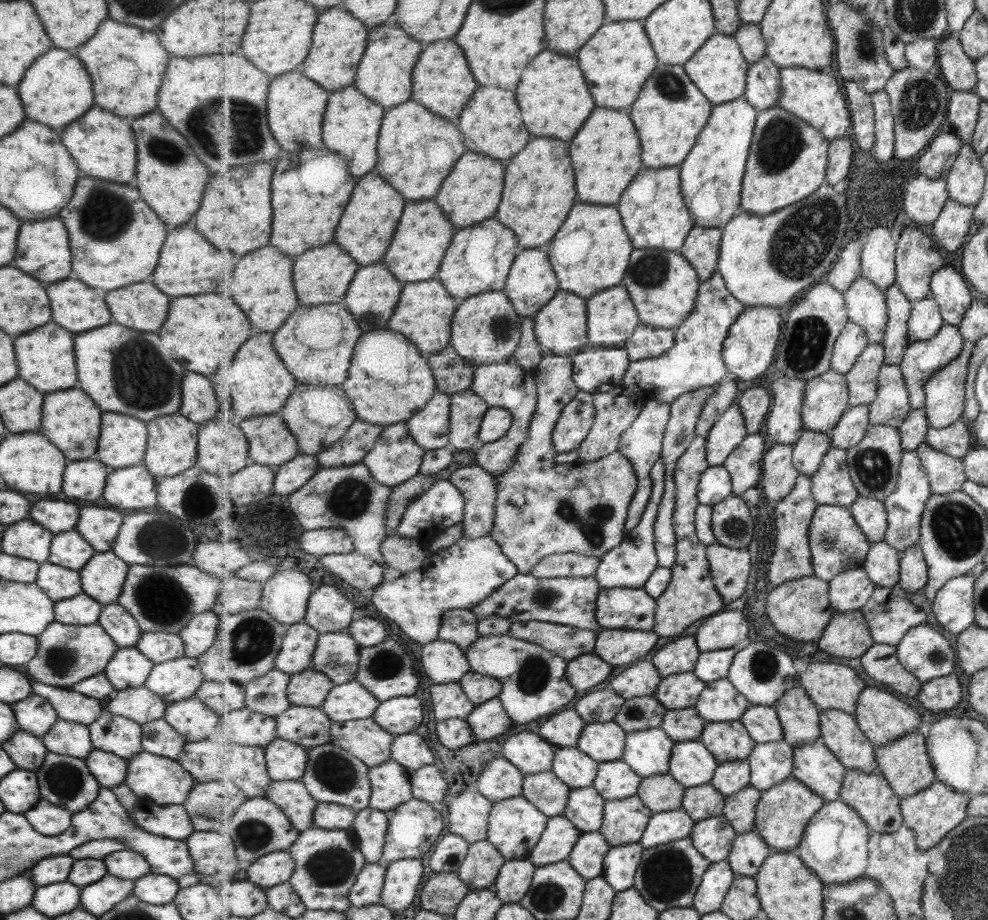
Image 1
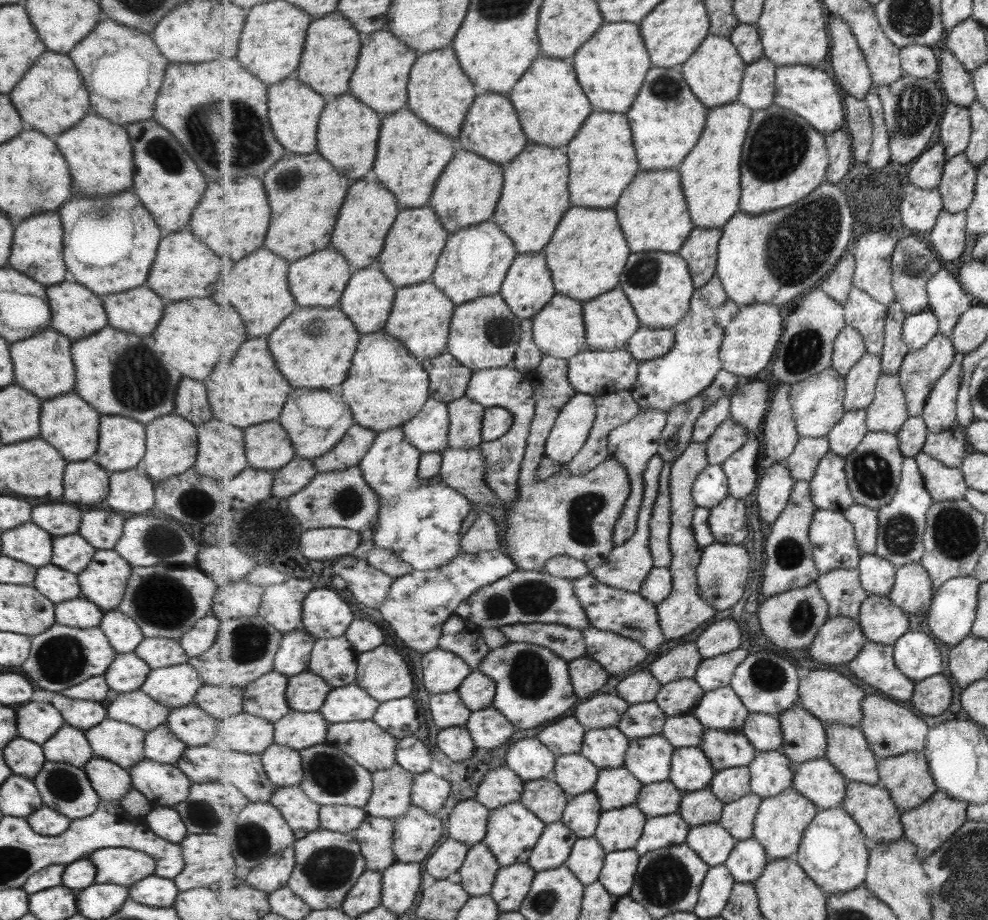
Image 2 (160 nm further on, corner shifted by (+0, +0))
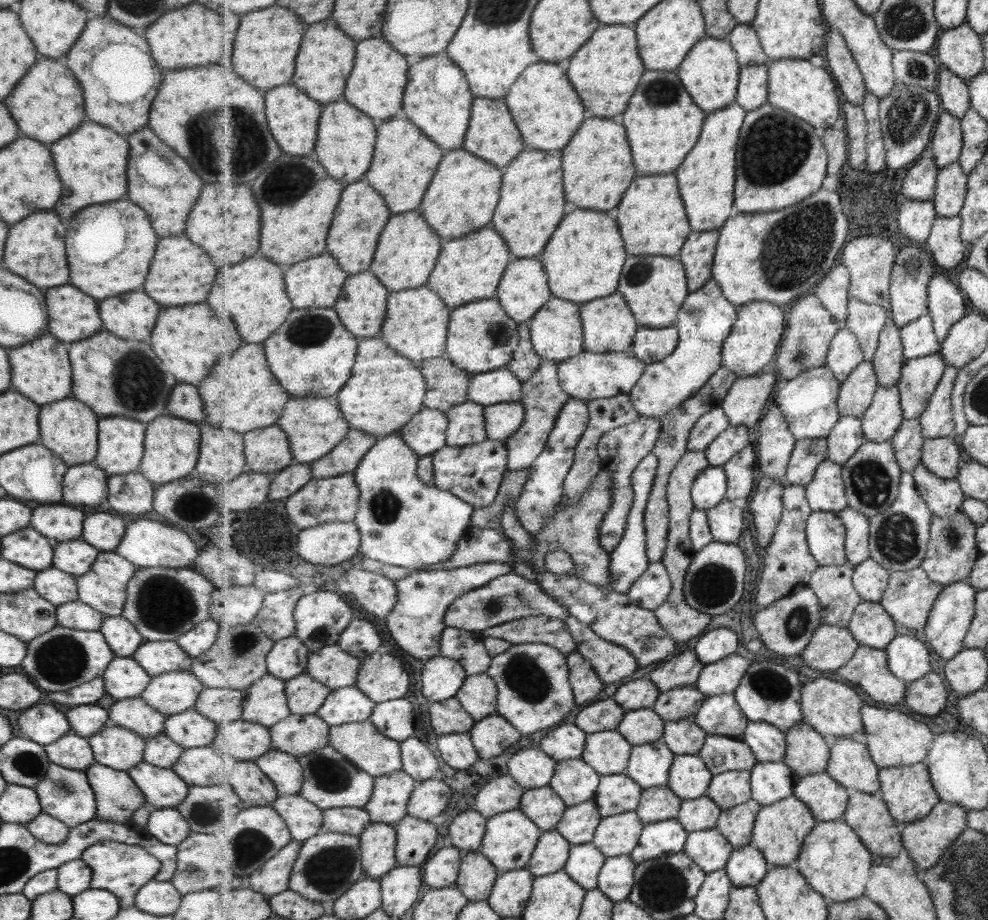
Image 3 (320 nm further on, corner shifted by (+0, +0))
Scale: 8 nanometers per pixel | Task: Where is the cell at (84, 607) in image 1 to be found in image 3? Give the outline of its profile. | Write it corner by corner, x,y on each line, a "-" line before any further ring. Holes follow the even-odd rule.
74,600
55,608
56,625
75,631
99,631
104,616
86,604

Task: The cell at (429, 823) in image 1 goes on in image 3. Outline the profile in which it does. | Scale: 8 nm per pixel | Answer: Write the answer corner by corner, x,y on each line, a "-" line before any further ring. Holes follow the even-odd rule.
410,814
395,824
395,828
398,830
398,866
423,866
437,844
439,830
428,820

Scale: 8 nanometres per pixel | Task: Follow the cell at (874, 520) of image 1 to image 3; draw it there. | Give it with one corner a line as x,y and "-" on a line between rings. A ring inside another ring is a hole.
850,506
838,512
846,524
847,557
854,567
871,559
870,517

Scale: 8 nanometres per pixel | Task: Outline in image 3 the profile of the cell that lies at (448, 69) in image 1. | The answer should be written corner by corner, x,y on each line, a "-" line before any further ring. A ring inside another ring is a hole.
447,52
422,57
410,67
403,111
431,140
446,152
464,148
474,107
470,82

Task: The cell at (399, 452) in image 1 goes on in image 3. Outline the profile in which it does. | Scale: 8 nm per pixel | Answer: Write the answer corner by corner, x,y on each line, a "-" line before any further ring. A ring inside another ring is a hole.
399,433
380,437
354,470
358,487
362,491
359,512
354,522
362,532
361,553
364,557
405,568
421,570
427,566
446,563
458,551
459,541
472,525
474,505
447,489
427,486
418,475
420,455
403,440

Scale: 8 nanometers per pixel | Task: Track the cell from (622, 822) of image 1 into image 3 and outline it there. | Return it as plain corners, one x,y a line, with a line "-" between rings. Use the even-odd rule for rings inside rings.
636,811
602,817
593,842
608,857
630,855
638,847
645,827

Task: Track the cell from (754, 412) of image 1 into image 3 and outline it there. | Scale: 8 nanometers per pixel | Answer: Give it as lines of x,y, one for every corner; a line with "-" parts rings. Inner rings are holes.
775,374
738,377
722,402
723,410
735,426
757,427
767,410
767,402
775,388

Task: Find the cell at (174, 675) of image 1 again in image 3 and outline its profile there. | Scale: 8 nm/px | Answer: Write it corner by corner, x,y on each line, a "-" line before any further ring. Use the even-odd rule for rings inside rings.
164,672
151,676
140,698
166,718
193,708
203,688
190,672

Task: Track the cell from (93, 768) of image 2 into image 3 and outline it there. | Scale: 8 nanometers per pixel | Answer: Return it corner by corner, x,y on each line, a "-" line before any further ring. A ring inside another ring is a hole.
93,762
84,773
94,794
97,820
125,824
146,802
126,772

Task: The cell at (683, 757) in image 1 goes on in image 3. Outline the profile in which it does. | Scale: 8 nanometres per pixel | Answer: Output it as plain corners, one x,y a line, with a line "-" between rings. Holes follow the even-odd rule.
677,754
670,768
669,786
682,799
698,799
706,795
714,775
699,754

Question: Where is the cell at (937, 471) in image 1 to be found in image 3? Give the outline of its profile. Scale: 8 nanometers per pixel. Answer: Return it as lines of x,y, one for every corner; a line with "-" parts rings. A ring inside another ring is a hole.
922,462
915,467
913,475
918,491
934,516
949,516
960,511
967,496
957,478
947,480
937,476

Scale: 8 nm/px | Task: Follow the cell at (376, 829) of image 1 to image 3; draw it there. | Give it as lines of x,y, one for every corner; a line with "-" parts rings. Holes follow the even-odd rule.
372,822
359,838
362,843
362,867
368,876
380,880
398,866
398,830
394,824

